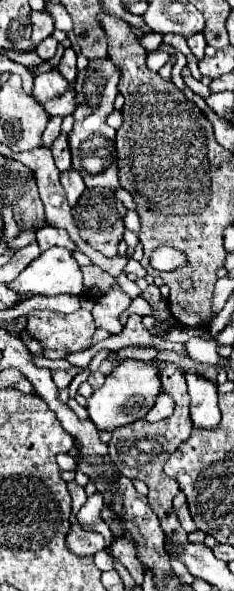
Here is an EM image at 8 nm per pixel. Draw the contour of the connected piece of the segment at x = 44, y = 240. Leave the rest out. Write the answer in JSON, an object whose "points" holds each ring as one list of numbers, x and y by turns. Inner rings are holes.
{"points":[[47,226,47,228,37,230,37,242,39,242,39,246,41,246,43,250,49,250,51,246,63,246,63,248,67,248,67,250,71,250,71,252,77,250,75,242,69,238,67,230,63,230,63,228]]}

